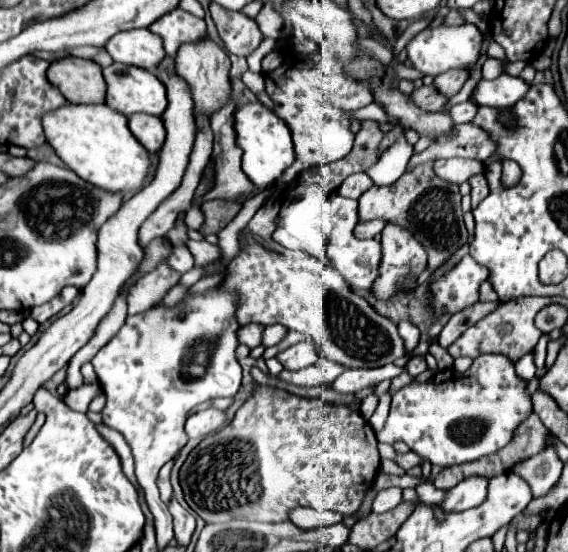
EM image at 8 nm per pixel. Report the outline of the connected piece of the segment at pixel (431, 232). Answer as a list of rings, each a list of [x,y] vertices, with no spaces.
[[[424,163],[410,173],[404,173],[392,185],[374,185],[366,193],[362,193],[362,197],[358,199],[358,217],[360,221],[370,221],[376,217],[384,219],[386,223],[394,223],[408,229],[414,235],[414,239],[420,241],[426,249],[426,269],[432,273],[440,269],[464,243],[468,243],[468,231],[462,219],[460,199],[462,195],[458,191],[458,185],[436,179],[432,163]]]

